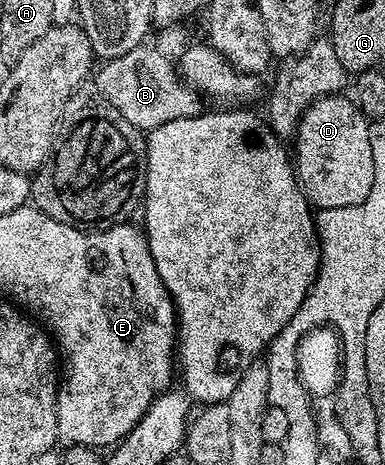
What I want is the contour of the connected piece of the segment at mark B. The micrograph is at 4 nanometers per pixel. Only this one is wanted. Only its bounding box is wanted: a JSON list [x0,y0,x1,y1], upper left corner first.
[95,43,202,131]

